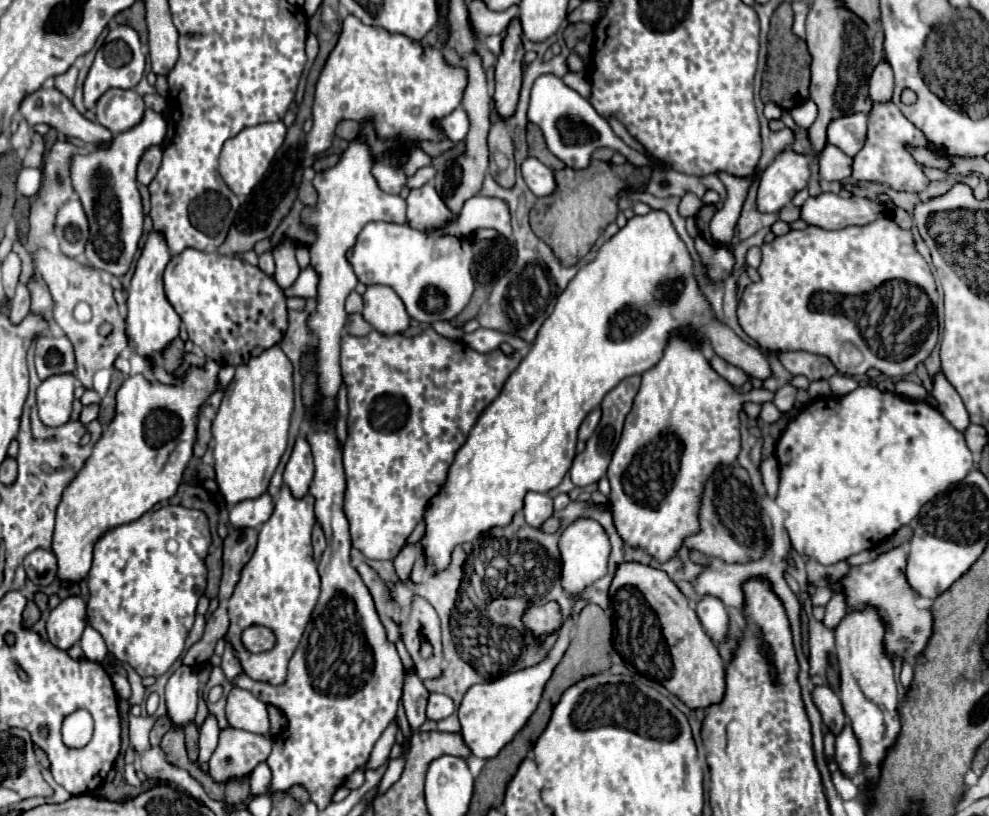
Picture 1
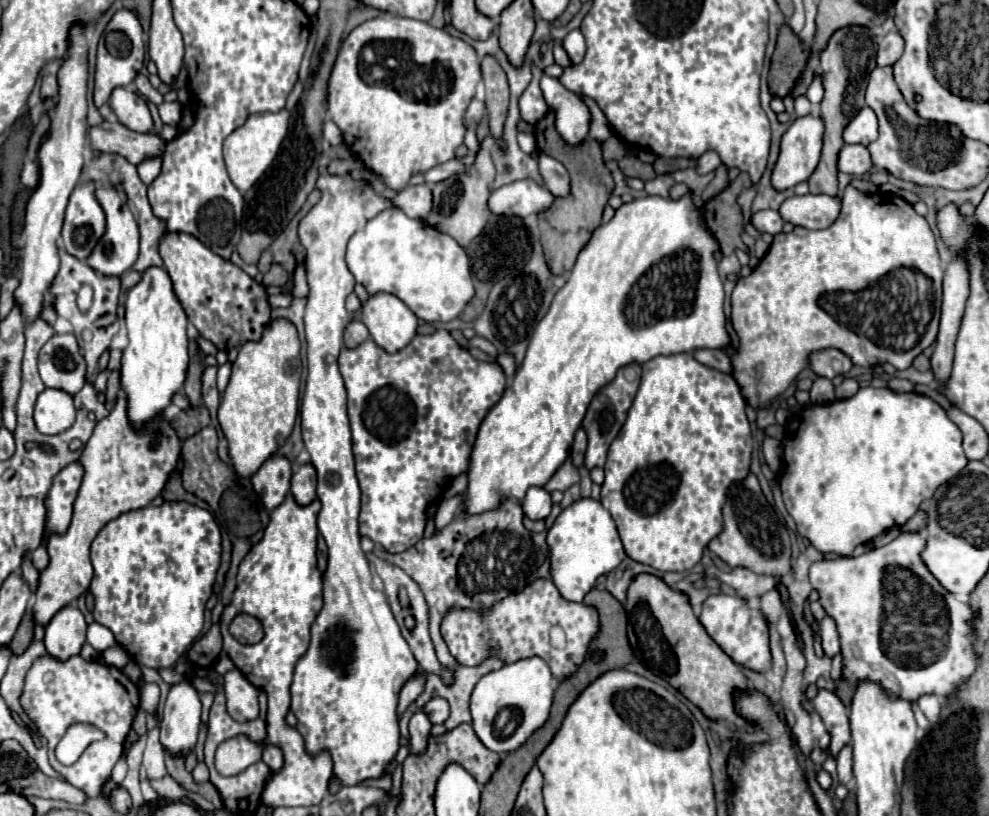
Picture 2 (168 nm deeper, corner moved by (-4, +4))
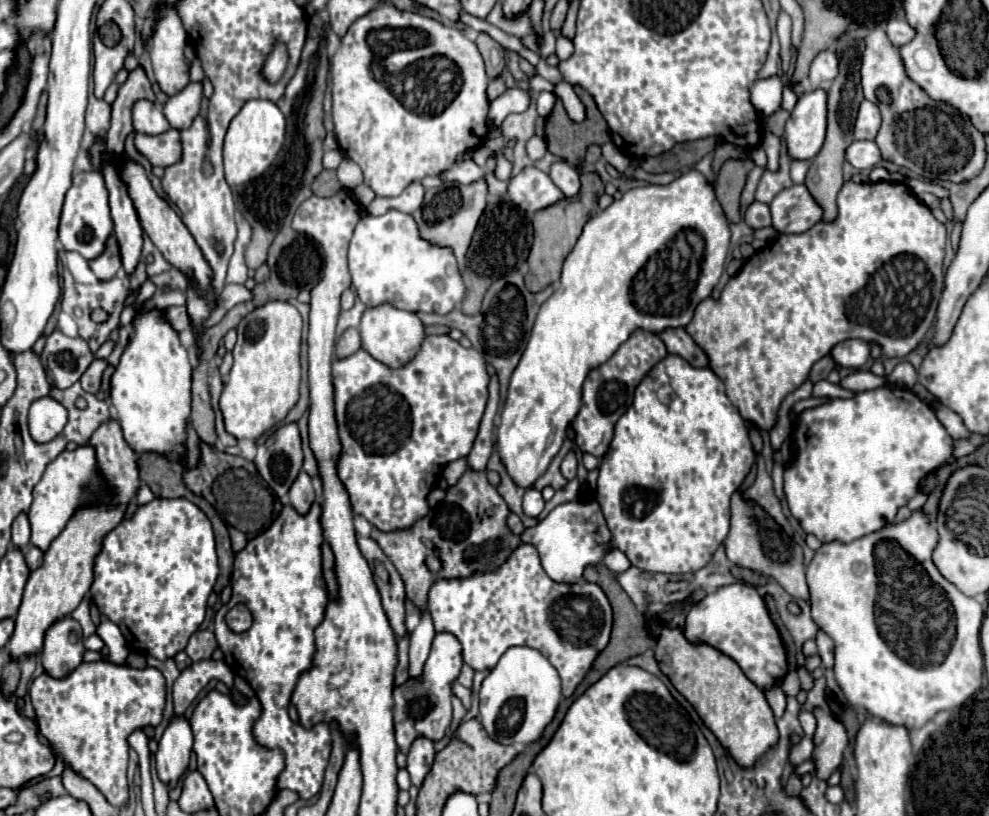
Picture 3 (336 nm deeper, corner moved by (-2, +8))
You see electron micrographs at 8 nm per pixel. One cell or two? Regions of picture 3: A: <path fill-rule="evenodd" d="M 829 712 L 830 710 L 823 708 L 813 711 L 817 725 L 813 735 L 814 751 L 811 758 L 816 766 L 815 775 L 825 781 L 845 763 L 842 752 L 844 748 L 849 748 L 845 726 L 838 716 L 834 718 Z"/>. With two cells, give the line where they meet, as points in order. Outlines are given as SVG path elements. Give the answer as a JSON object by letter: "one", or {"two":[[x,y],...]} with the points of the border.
{"A":"one"}

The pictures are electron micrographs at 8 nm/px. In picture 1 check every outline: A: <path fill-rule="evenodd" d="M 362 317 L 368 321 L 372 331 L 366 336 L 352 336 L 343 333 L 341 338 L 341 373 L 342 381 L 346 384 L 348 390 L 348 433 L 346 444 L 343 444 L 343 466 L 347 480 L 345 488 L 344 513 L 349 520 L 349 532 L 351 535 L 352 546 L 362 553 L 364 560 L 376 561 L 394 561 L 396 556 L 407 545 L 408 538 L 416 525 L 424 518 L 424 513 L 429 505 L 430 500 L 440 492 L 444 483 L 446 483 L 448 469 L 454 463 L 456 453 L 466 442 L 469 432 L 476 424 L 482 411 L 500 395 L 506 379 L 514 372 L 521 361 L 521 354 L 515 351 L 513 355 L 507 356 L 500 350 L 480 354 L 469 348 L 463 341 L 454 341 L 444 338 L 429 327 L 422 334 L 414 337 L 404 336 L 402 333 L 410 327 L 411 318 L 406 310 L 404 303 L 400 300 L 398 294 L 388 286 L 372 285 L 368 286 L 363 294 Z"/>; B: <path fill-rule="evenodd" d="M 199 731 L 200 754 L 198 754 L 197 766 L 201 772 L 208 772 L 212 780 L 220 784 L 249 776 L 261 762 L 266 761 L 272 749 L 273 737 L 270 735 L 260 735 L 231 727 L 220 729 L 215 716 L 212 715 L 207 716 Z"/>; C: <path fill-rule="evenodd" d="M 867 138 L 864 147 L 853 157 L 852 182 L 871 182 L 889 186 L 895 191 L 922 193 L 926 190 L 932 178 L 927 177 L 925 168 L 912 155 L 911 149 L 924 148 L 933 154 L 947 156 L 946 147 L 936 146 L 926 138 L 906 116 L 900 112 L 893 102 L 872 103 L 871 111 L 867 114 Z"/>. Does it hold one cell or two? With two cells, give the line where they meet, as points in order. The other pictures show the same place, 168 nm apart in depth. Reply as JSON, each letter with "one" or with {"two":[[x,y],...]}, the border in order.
{"A":{"two":[[372,329],[385,335],[401,333]]},"B":{"two":[[220,729],[216,747],[208,760],[208,771]]},"C":"one"}

